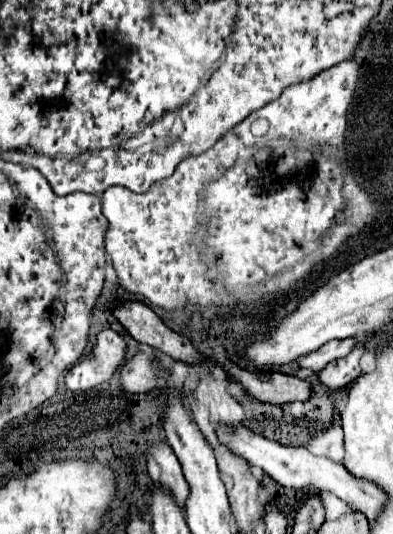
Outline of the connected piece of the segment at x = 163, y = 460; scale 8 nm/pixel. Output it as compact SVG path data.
M158 441L150 447L150 451L146 455L146 467L148 467L148 475L152 477L152 481L156 485L172 491L172 495L176 497L176 503L180 503L180 507L184 507L186 495L188 495L188 483L182 475L180 463L178 463L172 447L166 445L166 441Z

